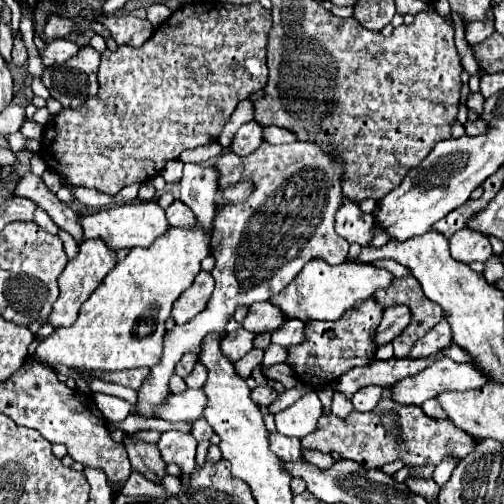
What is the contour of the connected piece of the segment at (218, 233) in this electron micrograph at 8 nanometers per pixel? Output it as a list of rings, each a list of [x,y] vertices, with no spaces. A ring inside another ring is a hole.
[[[262,143],[260,149],[248,157],[240,157],[232,151],[220,155],[214,163],[214,171],[218,173],[216,197],[220,197],[224,187],[236,185],[240,179],[252,179],[254,191],[244,203],[216,205],[212,235],[212,257],[216,259],[212,269],[216,281],[214,293],[200,315],[166,331],[160,363],[150,367],[148,379],[138,389],[134,411],[138,417],[156,417],[156,409],[162,407],[170,395],[168,383],[176,363],[188,353],[200,355],[202,341],[210,333],[224,339],[226,323],[238,305],[248,307],[252,303],[270,301],[270,297],[280,293],[314,257],[332,265],[340,265],[348,259],[348,241],[340,239],[334,231],[334,215],[340,203],[346,201],[346,195],[342,195],[344,163],[340,163],[340,155],[328,155],[320,143]]]

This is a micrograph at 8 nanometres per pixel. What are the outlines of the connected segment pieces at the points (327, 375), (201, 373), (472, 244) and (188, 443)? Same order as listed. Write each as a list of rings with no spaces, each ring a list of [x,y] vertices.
[[[368,299],[368,303],[360,303],[346,311],[340,319],[332,323],[306,323],[304,335],[306,339],[298,345],[288,347],[286,363],[292,367],[298,381],[318,389],[322,385],[330,385],[342,373],[350,371],[356,365],[368,365],[374,361],[376,343],[372,343],[372,335],[376,335],[376,327],[380,325],[384,307],[376,303],[376,299]]]
[[[198,361],[196,367],[194,367],[194,371],[192,371],[192,375],[188,375],[184,381],[186,381],[186,385],[188,385],[190,389],[202,389],[204,383],[206,383],[206,377],[208,377],[208,371],[206,371],[206,367]]]
[[[460,229],[450,237],[450,251],[456,261],[472,263],[472,261],[486,261],[492,255],[492,245],[486,235],[478,231]]]
[[[166,431],[158,441],[158,449],[165,463],[174,463],[184,474],[181,478],[184,489],[188,488],[189,476],[193,472],[196,462],[197,441],[190,433],[180,431]]]

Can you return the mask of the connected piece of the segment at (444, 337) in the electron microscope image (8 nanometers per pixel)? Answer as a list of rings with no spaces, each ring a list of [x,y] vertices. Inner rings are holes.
[[[442,317],[440,323],[432,331],[428,331],[428,335],[424,335],[424,339],[416,341],[416,347],[410,351],[408,357],[414,357],[414,359],[418,359],[418,357],[432,357],[440,349],[448,347],[450,343],[452,343],[452,331],[448,327],[448,321]]]

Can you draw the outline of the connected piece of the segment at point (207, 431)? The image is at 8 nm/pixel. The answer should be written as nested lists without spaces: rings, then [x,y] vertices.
[[[200,417],[198,421],[194,421],[194,429],[192,429],[192,435],[198,439],[198,441],[210,441],[212,437],[212,427],[208,425],[208,421],[204,417]]]

